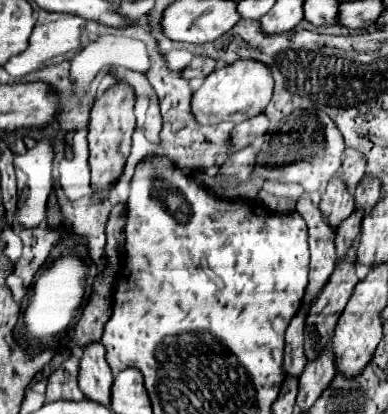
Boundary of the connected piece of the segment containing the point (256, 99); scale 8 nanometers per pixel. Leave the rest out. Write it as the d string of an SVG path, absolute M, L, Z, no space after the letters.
M237 60L235 64L213 70L205 78L203 86L197 92L193 92L191 114L201 126L213 126L219 122L241 124L261 114L269 104L271 96L273 96L273 76L269 68L255 60Z

